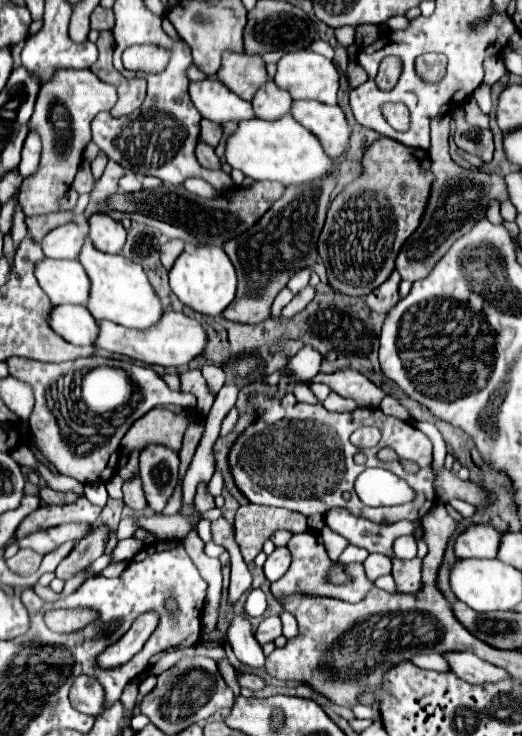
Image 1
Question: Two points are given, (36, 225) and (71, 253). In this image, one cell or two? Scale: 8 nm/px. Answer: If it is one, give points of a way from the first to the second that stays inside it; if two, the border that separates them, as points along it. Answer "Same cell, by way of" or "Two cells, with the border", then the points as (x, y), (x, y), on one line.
Two cells, with the border (40, 243), (41, 240), (43, 240), (43, 238), (49, 232), (51, 232), (52, 229), (58, 228), (63, 224), (68, 224), (69, 222), (72, 222)

